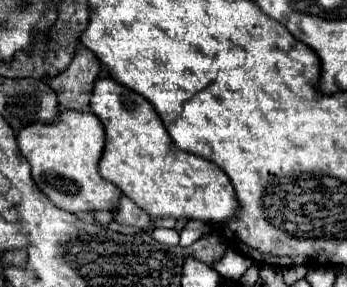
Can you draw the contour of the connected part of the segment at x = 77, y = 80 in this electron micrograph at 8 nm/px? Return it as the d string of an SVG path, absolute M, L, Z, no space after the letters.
M77 50L73 62L67 70L49 78L47 84L57 92L61 108L67 110L87 110L93 90L93 82L101 72L101 62L91 50Z

